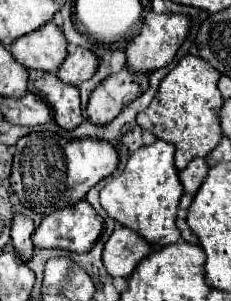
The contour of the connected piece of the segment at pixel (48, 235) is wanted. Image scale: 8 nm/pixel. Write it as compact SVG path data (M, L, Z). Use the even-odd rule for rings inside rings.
M87 200L61 208L41 220L33 234L37 248L63 248L87 252L103 230L103 218Z

